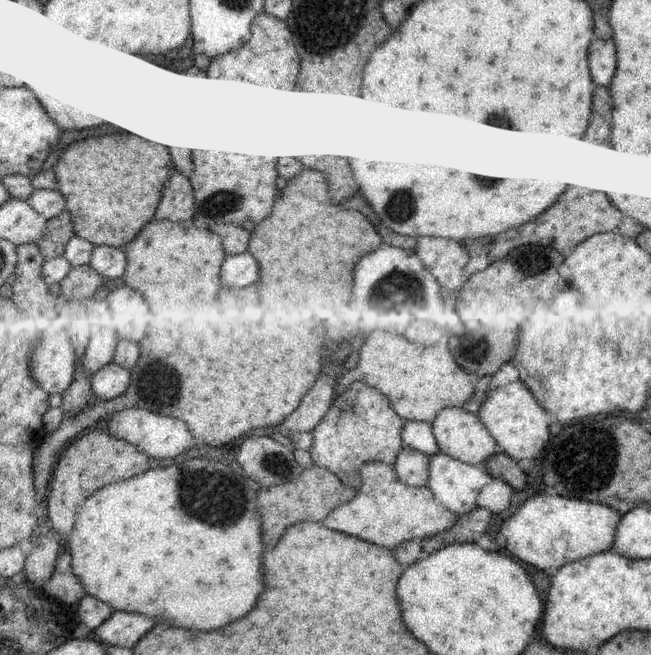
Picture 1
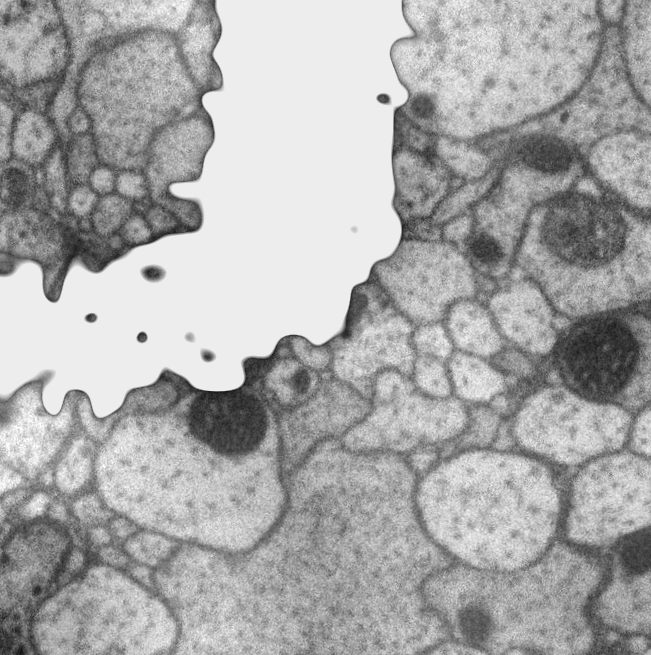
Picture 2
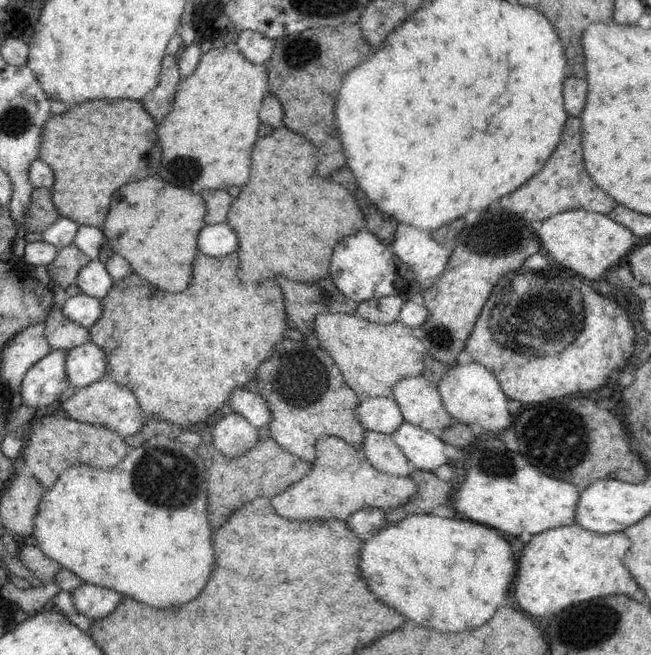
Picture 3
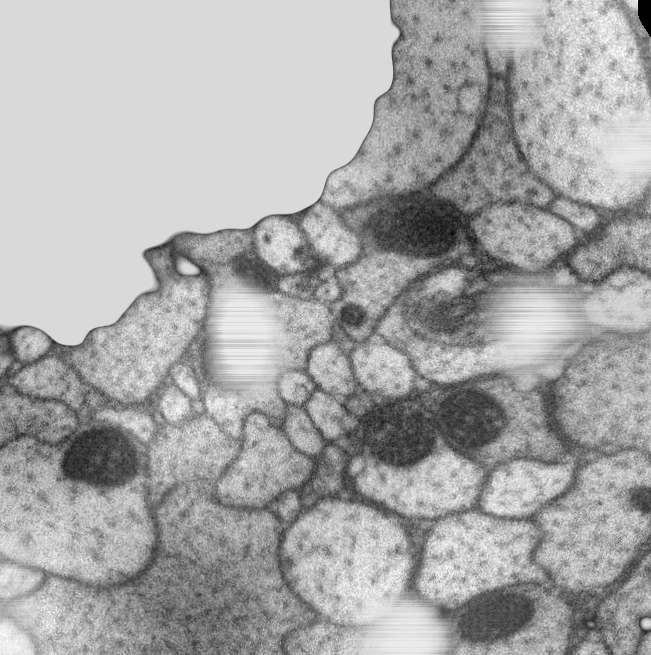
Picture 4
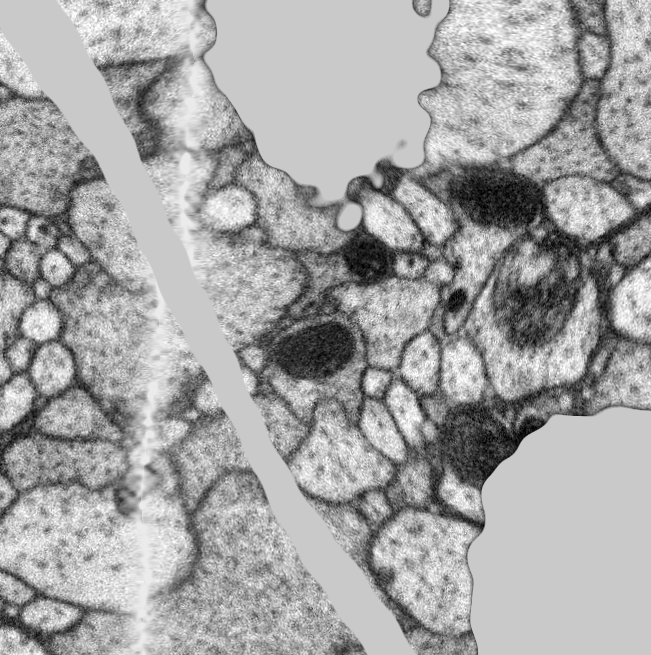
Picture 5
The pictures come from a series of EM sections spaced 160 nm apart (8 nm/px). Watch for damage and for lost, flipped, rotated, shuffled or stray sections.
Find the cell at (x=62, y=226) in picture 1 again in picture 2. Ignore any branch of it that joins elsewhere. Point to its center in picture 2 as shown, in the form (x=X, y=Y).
(x=84, y=158)

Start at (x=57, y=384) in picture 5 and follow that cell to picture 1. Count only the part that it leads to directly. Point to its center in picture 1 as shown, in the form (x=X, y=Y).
(x=112, y=382)

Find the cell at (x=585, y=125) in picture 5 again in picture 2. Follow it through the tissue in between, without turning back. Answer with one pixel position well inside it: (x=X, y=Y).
(x=608, y=104)

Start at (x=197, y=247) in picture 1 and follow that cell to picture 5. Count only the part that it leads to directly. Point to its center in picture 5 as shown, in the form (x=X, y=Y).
(x=121, y=221)

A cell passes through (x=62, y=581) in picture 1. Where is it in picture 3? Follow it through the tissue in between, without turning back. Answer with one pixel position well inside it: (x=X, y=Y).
(x=44, y=567)

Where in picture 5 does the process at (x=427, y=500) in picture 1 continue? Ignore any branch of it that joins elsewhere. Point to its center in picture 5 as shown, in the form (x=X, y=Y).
(x=343, y=453)

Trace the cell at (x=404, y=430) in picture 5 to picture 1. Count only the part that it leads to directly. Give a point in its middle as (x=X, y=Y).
(x=455, y=484)

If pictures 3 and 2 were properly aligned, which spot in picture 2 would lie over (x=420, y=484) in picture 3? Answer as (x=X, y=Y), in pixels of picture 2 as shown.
(x=460, y=411)

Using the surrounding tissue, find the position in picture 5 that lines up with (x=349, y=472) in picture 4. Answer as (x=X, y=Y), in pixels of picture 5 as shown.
(x=451, y=491)

